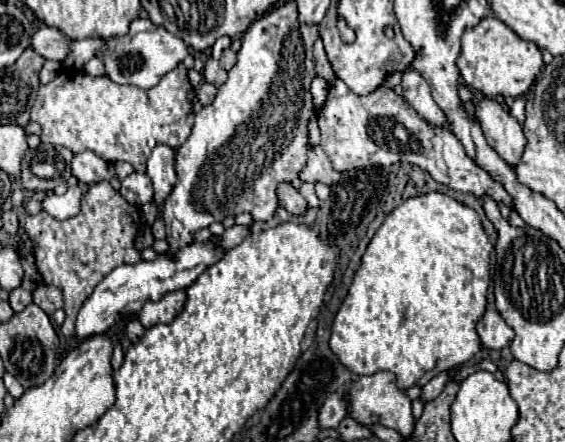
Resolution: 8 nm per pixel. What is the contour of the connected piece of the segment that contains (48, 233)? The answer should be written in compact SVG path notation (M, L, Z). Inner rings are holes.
M109 181L93 183L81 199L81 211L67 219L55 221L45 215L45 211L27 217L25 231L33 241L35 249L35 265L45 285L53 285L63 293L63 311L65 323L61 331L65 337L73 335L75 317L81 309L81 303L93 293L99 281L109 275L115 267L125 263L137 263L139 251L133 247L133 239L141 227L141 211L127 203L119 191L115 191Z

